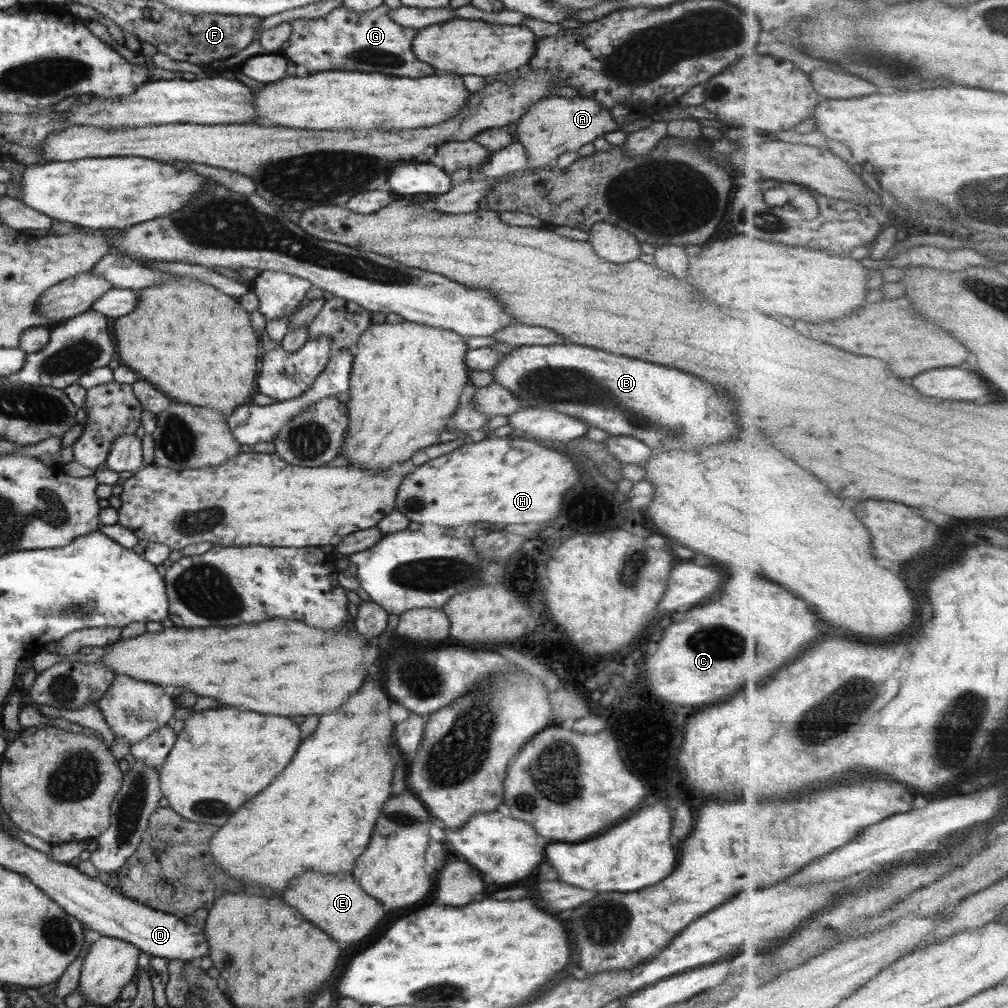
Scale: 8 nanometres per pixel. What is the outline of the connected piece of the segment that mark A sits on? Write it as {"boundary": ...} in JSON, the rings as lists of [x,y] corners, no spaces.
{"boundary":[[[559,95],[538,98],[535,104],[516,123],[518,140],[526,153],[526,169],[537,169],[551,166],[563,152],[577,152],[584,144],[594,142],[596,138],[606,136],[608,132],[619,130],[612,117],[611,110],[600,105],[590,97],[564,97]]]}

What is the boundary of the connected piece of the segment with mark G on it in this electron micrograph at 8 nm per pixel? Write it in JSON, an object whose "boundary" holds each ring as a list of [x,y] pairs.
{"boundary":[[[385,3],[374,10],[359,13],[350,11],[348,7],[342,5],[318,19],[296,19],[291,23],[292,32],[286,58],[290,63],[306,67],[309,72],[374,72],[389,76],[408,76],[408,78],[435,75],[436,70],[430,64],[421,62],[414,55],[412,46],[418,29],[404,27],[394,22],[394,19],[388,14],[390,14],[390,7]]]}

